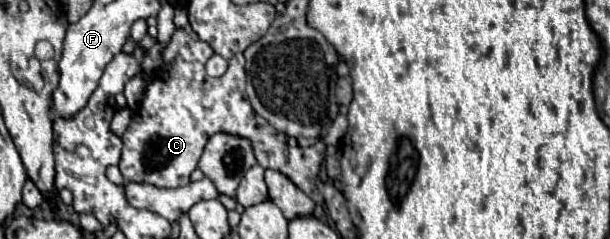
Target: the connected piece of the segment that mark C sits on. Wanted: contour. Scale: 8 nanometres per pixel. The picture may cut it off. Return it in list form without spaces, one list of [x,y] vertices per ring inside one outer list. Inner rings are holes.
[[[177,29],[171,37],[171,41],[165,45],[161,57],[163,57],[163,73],[159,79],[151,81],[145,87],[145,97],[141,101],[139,113],[133,116],[131,125],[127,131],[121,135],[121,141],[125,145],[119,161],[119,169],[127,181],[135,183],[149,183],[155,187],[165,187],[165,189],[175,189],[181,185],[189,183],[191,173],[197,169],[199,157],[203,153],[203,147],[207,145],[207,139],[213,137],[215,133],[229,133],[235,137],[249,139],[257,157],[257,163],[265,169],[275,169],[289,177],[305,195],[309,195],[317,205],[323,205],[323,195],[315,187],[315,179],[319,173],[319,165],[325,157],[325,143],[319,141],[317,145],[311,147],[289,147],[289,167],[287,167],[287,139],[281,131],[273,129],[273,141],[271,141],[271,125],[259,117],[253,107],[247,101],[245,95],[245,57],[243,53],[237,53],[229,61],[229,69],[223,77],[209,77],[205,70],[205,64],[209,57],[212,56],[212,49],[209,44],[199,39],[193,39],[191,33],[185,33],[185,29]]]

